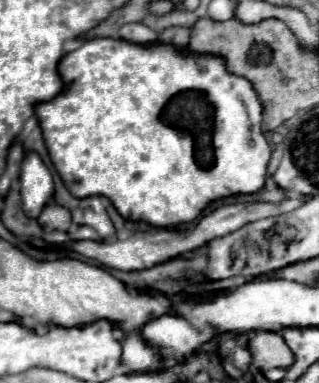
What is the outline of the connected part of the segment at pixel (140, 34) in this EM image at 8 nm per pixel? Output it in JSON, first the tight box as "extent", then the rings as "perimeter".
{"extent":[118,22,158,44],"perimeter":[[[132,22],[132,24],[126,24],[118,30],[118,36],[122,40],[128,40],[128,42],[134,42],[134,44],[152,44],[158,40],[158,32],[150,30],[148,26],[142,26],[140,22]]]}

